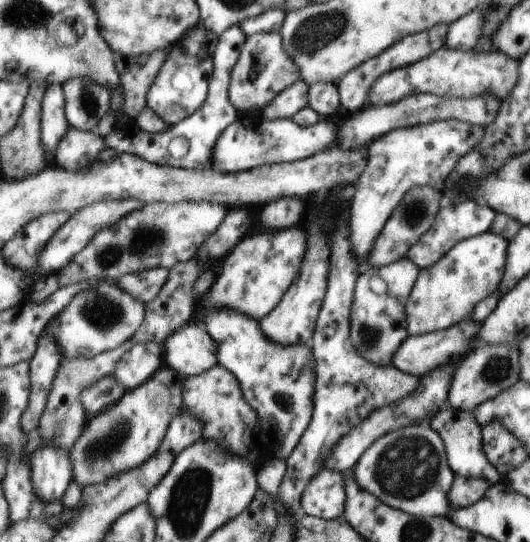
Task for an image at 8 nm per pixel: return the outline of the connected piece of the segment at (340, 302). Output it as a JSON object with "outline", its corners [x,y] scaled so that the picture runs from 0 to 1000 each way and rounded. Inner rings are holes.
{"outline":[[[642,397],[634,423],[619,430],[623,441],[623,500],[615,544],[608,555],[589,613],[587,649],[594,661],[596,740],[592,764],[562,823],[549,834],[538,854],[538,871],[521,900],[523,926],[555,958],[574,943],[568,939],[566,915],[585,882],[609,862],[609,851],[623,839],[632,817],[702,758],[740,747],[766,729],[781,727],[791,712],[791,699],[774,690],[755,688],[743,675],[717,677],[691,670],[675,659],[660,637],[657,576],[668,515],[679,496],[668,489],[660,452],[653,441],[653,397]]]}

